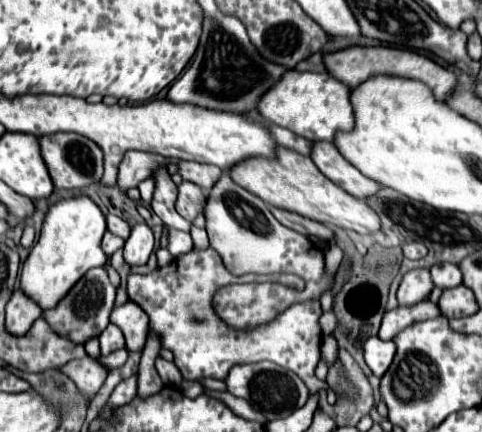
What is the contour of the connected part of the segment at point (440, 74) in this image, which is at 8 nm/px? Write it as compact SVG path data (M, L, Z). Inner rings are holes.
M350 47L338 53L328 53L324 55L324 65L328 69L328 73L342 81L344 85L348 85L350 89L358 87L360 83L368 81L374 75L392 75L392 77L404 77L404 79L416 79L422 81L424 85L428 85L434 93L434 97L438 101L446 101L454 89L456 89L456 75L454 71L434 63L432 59L418 55L414 51L406 51L406 49L394 49L394 47ZM386 51L386 53L382 53Z

